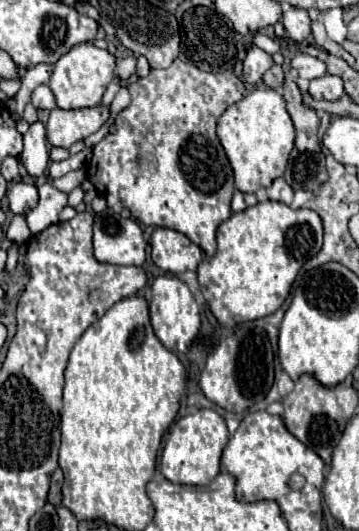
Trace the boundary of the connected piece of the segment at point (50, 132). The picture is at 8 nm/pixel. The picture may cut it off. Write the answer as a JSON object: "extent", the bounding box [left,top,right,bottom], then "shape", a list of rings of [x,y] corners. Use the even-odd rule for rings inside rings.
{"extent":[47,103,109,149],"shape":[[[99,103],[83,109],[59,109],[55,107],[47,121],[47,141],[51,147],[69,149],[73,143],[99,131],[109,119],[109,107]]]}

